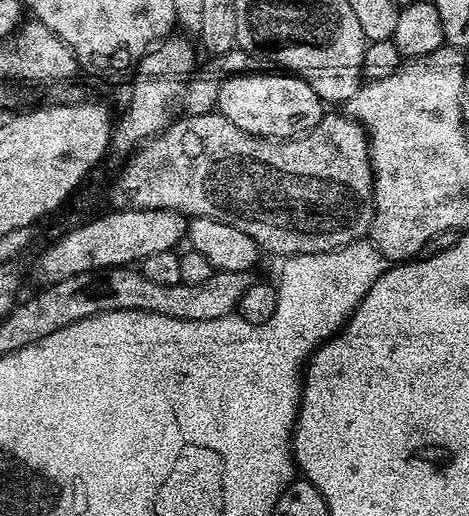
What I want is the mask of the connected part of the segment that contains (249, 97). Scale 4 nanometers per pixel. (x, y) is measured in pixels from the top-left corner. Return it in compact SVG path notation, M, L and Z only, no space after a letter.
M249 73L247 75L229 75L220 84L216 106L219 114L225 115L238 129L251 135L261 135L263 139L294 139L304 135L321 123L326 114L326 104L314 93L314 89L305 79L299 79L291 73Z

